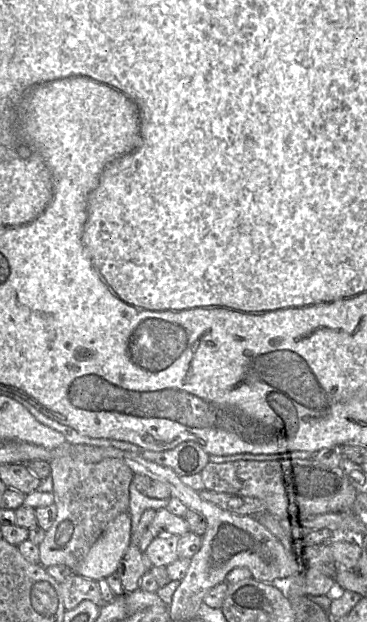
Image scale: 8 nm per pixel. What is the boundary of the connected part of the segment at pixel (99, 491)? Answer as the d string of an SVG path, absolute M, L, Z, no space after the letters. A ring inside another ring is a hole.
M71 456L57 457L50 462L53 478L53 494L57 515L52 526L46 531L43 541L38 545L40 565L66 565L74 568L84 560L92 546L109 524L120 514L128 512L130 505L129 486L134 472L121 459L106 458L98 463L87 463Z

